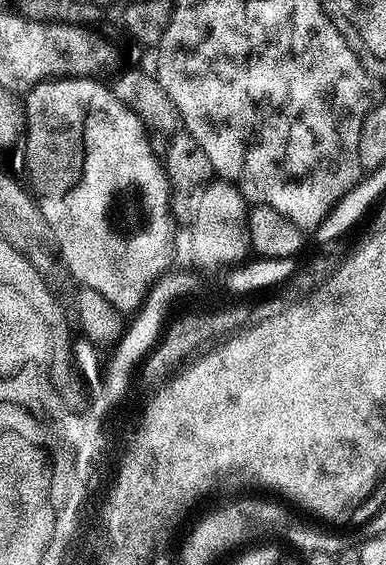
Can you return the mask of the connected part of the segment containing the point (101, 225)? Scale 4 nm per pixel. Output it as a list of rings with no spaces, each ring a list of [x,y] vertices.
[[[56,78],[53,80],[44,80],[37,87],[32,88],[25,96],[25,145],[27,144],[27,176],[31,179],[30,187],[35,187],[34,195],[37,197],[37,207],[39,213],[43,216],[43,221],[46,222],[51,230],[51,235],[55,237],[55,244],[59,247],[59,258],[63,261],[64,269],[69,273],[72,281],[80,280],[78,283],[84,288],[92,288],[97,290],[97,294],[102,294],[105,298],[109,298],[109,302],[113,302],[113,306],[117,306],[119,311],[124,314],[134,313],[143,305],[143,299],[154,289],[156,280],[164,275],[172,267],[171,259],[175,256],[175,228],[177,229],[176,221],[171,215],[171,191],[169,190],[169,182],[167,181],[167,173],[163,171],[162,163],[156,159],[155,151],[151,148],[148,129],[144,128],[143,123],[137,118],[137,114],[133,114],[133,110],[129,110],[115,96],[114,91],[110,87],[107,88],[95,78]]]

